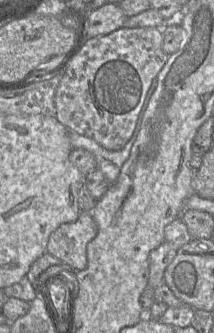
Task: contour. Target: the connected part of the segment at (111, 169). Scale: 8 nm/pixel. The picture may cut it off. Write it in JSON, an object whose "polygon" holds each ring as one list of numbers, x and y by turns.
{"polygon":[[157,78,153,80,148,90,132,137,121,150,108,150,87,136,78,134,74,131,69,131,69,139,72,149,82,148,91,152,95,157,97,168,103,173,109,185,113,185,116,182,123,164,130,156,131,148,141,129,144,112,149,104,152,94,156,90,156,87]]}

